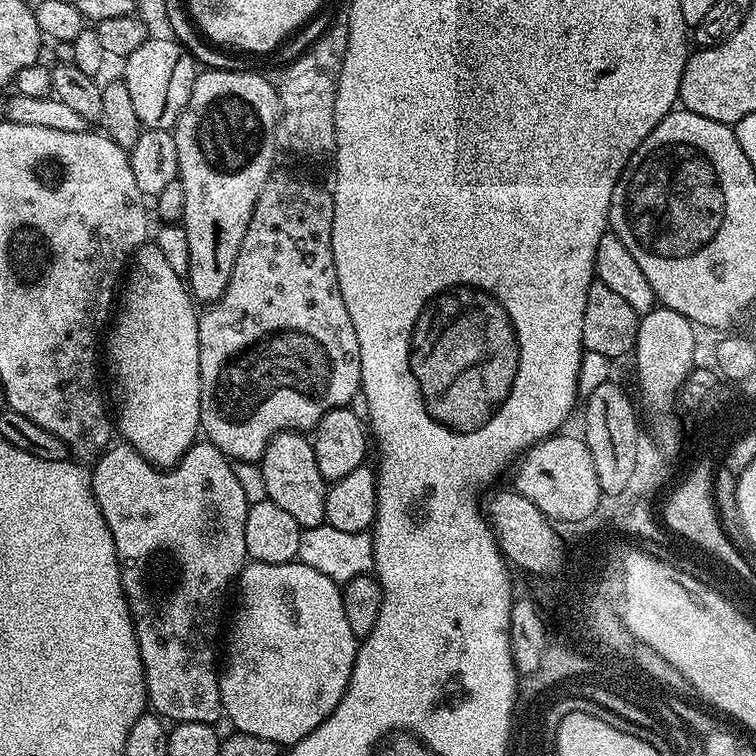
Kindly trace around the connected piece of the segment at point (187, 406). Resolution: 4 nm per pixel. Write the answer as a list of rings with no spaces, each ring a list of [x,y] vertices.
[[[145,242],[136,251],[122,288],[123,292],[124,305],[121,306],[120,313],[118,308],[114,323],[106,332],[108,368],[116,379],[117,390],[120,391],[118,432],[119,435],[120,432],[124,435],[121,436],[123,443],[138,450],[142,458],[158,468],[171,468],[181,460],[189,446],[197,443],[198,433],[201,431],[198,308],[195,308],[197,305],[185,277],[174,274],[174,269],[167,264],[162,250],[158,250],[152,242]]]

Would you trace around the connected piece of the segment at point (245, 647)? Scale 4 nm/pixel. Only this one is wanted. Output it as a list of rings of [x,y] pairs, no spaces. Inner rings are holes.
[[[299,562],[245,563],[238,577],[240,605],[228,636],[228,661],[219,669],[220,706],[235,731],[291,746],[306,738],[342,702],[354,670],[358,639],[350,630],[341,585]]]

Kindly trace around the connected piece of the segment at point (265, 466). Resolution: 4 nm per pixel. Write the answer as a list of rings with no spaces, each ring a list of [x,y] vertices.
[[[293,430],[280,432],[269,440],[264,455],[258,463],[262,470],[262,478],[266,482],[267,499],[272,500],[294,522],[298,522],[301,529],[313,528],[325,523],[326,494],[328,484],[322,478],[322,470],[318,470],[318,458],[314,458],[312,440],[303,431]]]

